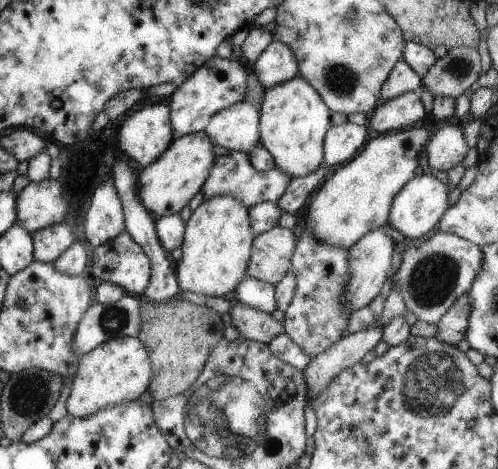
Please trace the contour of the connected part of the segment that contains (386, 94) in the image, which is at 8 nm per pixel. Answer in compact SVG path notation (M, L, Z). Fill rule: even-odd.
M402 58L394 65L390 76L382 84L381 98L386 101L406 92L419 91L421 85L422 77Z

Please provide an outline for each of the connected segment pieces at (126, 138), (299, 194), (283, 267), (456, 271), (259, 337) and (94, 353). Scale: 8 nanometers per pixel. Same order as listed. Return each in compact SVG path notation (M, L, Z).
M148 103L122 122L118 133L120 149L136 160L139 168L146 168L160 158L174 140L170 116L166 104Z
M323 162L316 172L291 179L284 194L276 202L280 210L283 213L290 212L290 214L296 215L298 210L308 202L308 198L313 196L316 190L321 187L328 168L329 166Z
M280 225L255 235L246 274L275 287L291 266L296 243L292 229Z
M442 230L425 241L401 247L402 264L390 275L392 290L400 290L406 311L412 312L418 321L438 324L458 298L470 290L482 266L482 249L466 238Z
M231 300L228 314L232 317L232 324L236 326L240 337L268 344L274 336L285 332L284 325L271 314L262 312L258 308L240 304L238 300Z
M136 337L107 340L81 356L74 374L67 412L73 417L86 418L106 406L136 400L148 390L152 380L152 365L144 344Z

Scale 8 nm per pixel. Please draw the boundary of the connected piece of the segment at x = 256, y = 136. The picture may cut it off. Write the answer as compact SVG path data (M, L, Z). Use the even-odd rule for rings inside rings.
M248 99L218 110L204 128L212 144L249 153L261 144L260 109Z

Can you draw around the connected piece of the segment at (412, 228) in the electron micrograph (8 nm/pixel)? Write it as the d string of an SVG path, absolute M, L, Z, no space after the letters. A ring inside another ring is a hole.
M425 171L422 175L415 175L400 188L400 192L392 200L388 214L388 225L396 228L405 239L419 238L434 230L434 226L440 222L444 213L448 210L448 195L451 188L448 188L442 180Z

